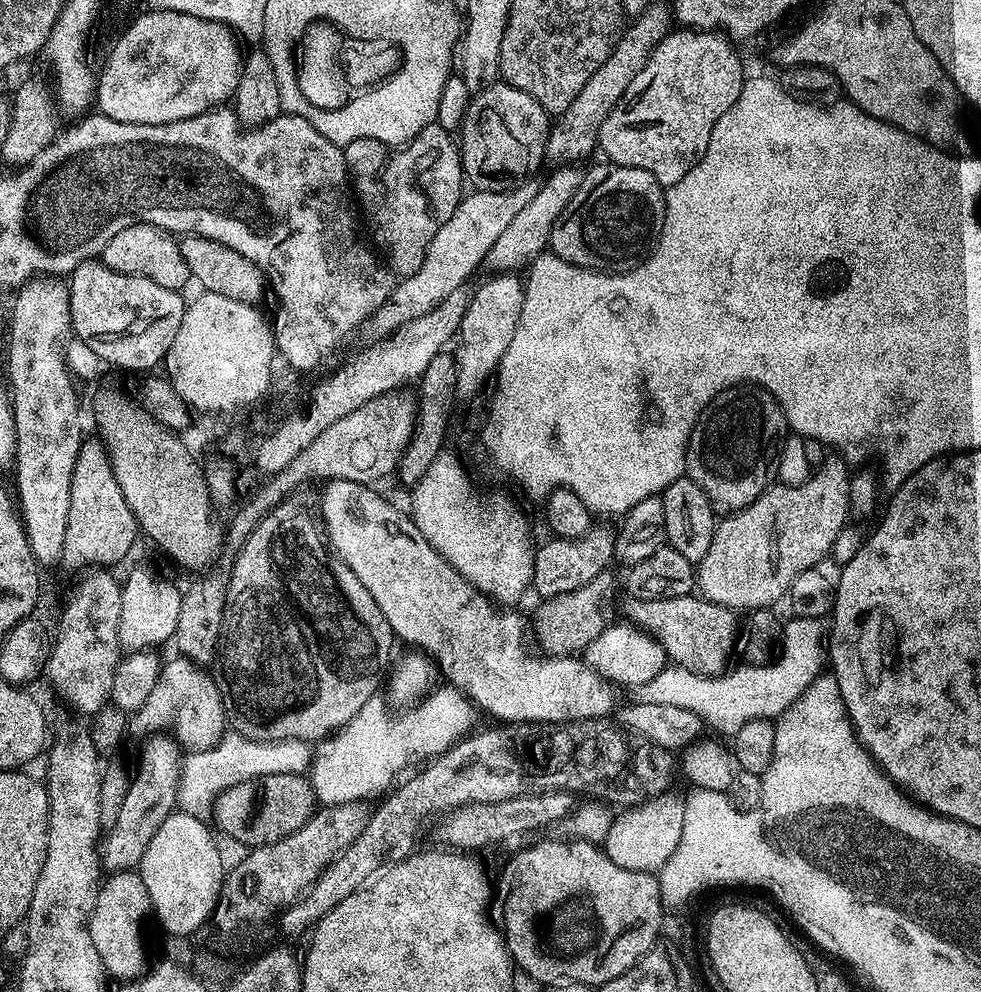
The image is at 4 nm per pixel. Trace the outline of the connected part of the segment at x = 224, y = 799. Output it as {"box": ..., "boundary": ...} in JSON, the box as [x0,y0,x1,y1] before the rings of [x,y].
{"box":[215,774,318,849],"boundary":[[[266,774],[238,782],[216,800],[215,827],[249,849],[278,842],[298,830],[318,811],[316,792],[304,774]]]}

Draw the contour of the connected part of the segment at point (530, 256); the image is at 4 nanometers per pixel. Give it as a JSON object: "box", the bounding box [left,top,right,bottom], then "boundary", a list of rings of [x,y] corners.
{"box":[486,166,584,274],"boundary":[[[576,166],[557,167],[556,173],[545,184],[541,183],[537,187],[534,198],[530,198],[530,202],[526,202],[525,208],[518,210],[518,214],[514,214],[513,220],[506,225],[506,230],[502,230],[498,242],[494,242],[494,246],[490,246],[486,264],[487,267],[493,268],[491,270],[493,273],[512,274],[517,270],[527,269],[532,261],[545,255],[554,226],[558,222],[562,210],[566,210],[566,202],[570,202],[570,198],[574,198],[574,194],[578,194],[578,186],[582,186],[584,181],[581,169],[578,169],[579,167]]]}

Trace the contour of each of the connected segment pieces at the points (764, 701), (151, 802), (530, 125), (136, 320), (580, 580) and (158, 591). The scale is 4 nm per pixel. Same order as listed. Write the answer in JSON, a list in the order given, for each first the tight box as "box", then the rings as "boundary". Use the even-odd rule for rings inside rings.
[{"box":[619,616,828,736],"boundary":[[[794,616],[794,619],[785,621],[783,628],[781,629],[781,646],[778,650],[778,655],[776,659],[771,663],[767,664],[766,667],[754,667],[753,664],[740,664],[739,667],[731,670],[725,671],[719,676],[704,676],[700,675],[694,671],[690,671],[682,666],[677,665],[667,665],[662,671],[659,672],[654,678],[650,680],[650,682],[644,682],[641,685],[629,685],[622,686],[619,689],[619,692],[622,696],[621,701],[624,704],[636,705],[636,704],[667,704],[667,706],[678,706],[678,708],[686,708],[686,710],[690,710],[690,712],[694,712],[696,716],[698,716],[703,723],[710,727],[712,726],[716,731],[726,734],[726,736],[733,736],[736,734],[738,730],[745,725],[747,721],[750,720],[774,720],[777,719],[781,713],[783,713],[786,709],[790,707],[804,692],[809,688],[809,686],[819,677],[825,666],[827,665],[827,636],[828,636],[828,628],[825,624],[825,621],[821,618],[816,617],[802,617],[802,616]]]},{"box":[100,734,182,873],"boundary":[[[152,734],[140,748],[140,765],[135,766],[132,781],[126,798],[123,799],[122,810],[115,821],[114,828],[110,830],[100,845],[100,866],[105,873],[131,872],[139,869],[142,854],[146,854],[146,846],[150,844],[150,838],[154,838],[158,826],[166,822],[166,818],[177,807],[176,787],[180,784],[180,766],[182,763],[182,749],[175,739],[168,734]]]},{"box":[462,82,550,192],"boundary":[[[498,82],[486,90],[475,93],[472,105],[468,107],[468,113],[464,119],[462,137],[462,159],[464,162],[464,175],[467,183],[473,189],[482,192],[503,192],[531,177],[532,172],[540,168],[540,163],[545,163],[548,150],[548,129],[550,127],[550,113],[530,94],[518,90],[514,86]]]},{"box":[68,258,186,373],"boundary":[[[93,258],[91,260],[83,260],[83,262],[80,263],[80,265],[70,273],[70,283],[68,284],[68,297],[70,298],[70,314],[72,315],[72,330],[75,339],[81,340],[82,342],[86,342],[86,346],[90,346],[90,350],[94,350],[94,354],[98,354],[98,358],[105,365],[108,363],[113,364],[113,366],[116,368],[129,368],[129,370],[132,372],[145,371],[144,373],[147,373],[149,370],[152,370],[147,370],[147,368],[152,368],[155,366],[155,364],[159,365],[161,361],[163,361],[164,357],[168,355],[170,346],[174,346],[174,338],[178,334],[178,326],[182,326],[182,318],[184,317],[184,309],[186,307],[186,300],[183,300],[183,298],[180,297],[180,295],[181,293],[177,291],[177,289],[167,288],[166,286],[158,286],[158,282],[154,282],[150,278],[142,278],[141,276],[131,276],[130,274],[126,274],[125,272],[119,272],[118,270],[110,270],[110,266],[106,266],[99,259]]]},{"box":[532,524,615,598],"boundary":[[[596,524],[584,536],[555,537],[548,540],[546,544],[537,547],[532,576],[533,591],[537,591],[542,598],[580,588],[604,572],[615,557],[615,535],[611,527]]]},{"box":[118,568,182,654],"boundary":[[[136,568],[128,577],[123,577],[120,593],[122,594],[122,610],[118,613],[118,642],[121,653],[129,654],[156,650],[159,644],[164,644],[167,640],[169,643],[175,637],[178,626],[178,610],[182,606],[179,587],[175,588],[166,580],[158,580],[146,568]]]}]

